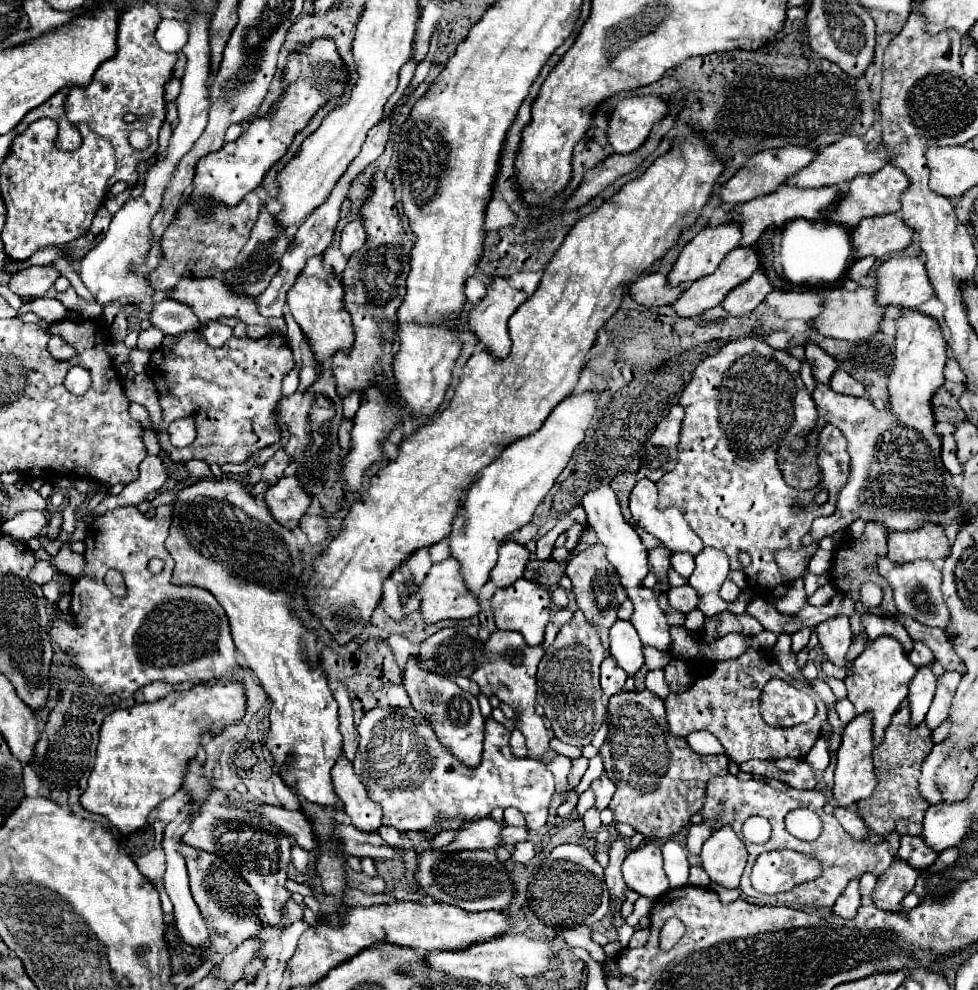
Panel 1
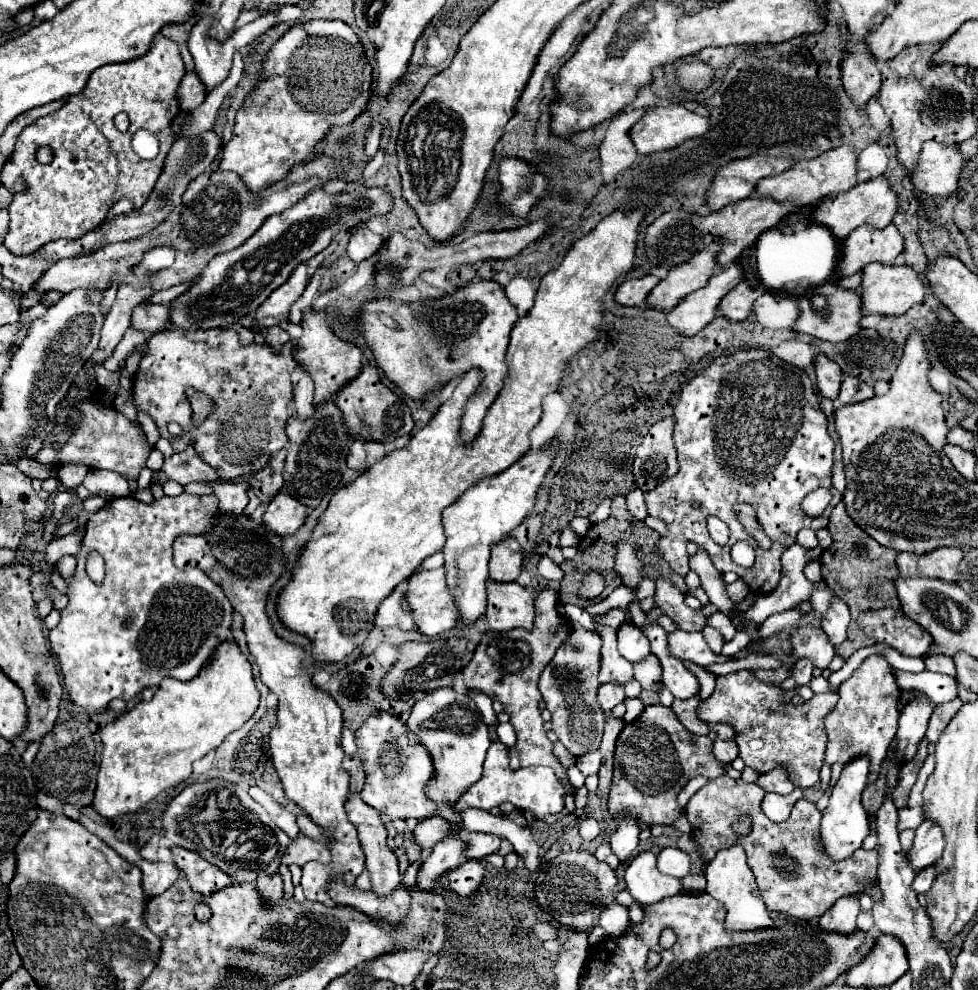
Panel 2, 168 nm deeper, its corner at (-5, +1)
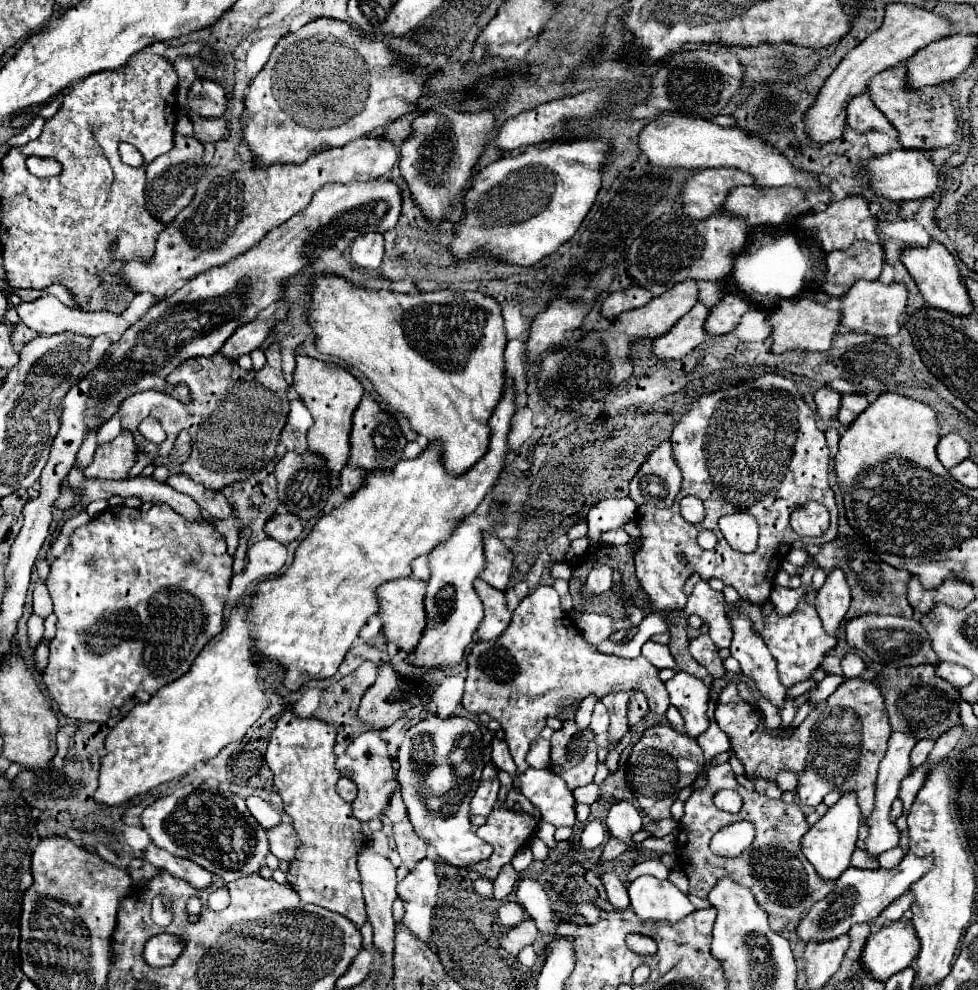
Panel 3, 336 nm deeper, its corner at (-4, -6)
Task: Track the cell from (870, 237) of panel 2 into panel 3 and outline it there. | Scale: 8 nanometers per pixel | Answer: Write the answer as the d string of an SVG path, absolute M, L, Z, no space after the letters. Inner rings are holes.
M854 243L846 251L834 251L826 257L826 277L820 291L830 297L840 297L858 279L876 281L884 265L884 251L880 243Z

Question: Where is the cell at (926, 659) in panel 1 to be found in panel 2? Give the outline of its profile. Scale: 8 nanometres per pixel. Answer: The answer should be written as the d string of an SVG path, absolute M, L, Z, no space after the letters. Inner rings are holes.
M925 654L925 668L929 672L941 672L941 674L949 674L955 676L955 666L951 664L949 656L935 656L935 654Z

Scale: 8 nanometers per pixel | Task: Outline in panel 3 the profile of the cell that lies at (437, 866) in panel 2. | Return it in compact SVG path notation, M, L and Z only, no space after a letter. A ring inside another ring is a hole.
M422 859L416 869L398 883L398 897L404 903L404 925L426 945L432 943L432 909L436 905L438 875L432 859Z

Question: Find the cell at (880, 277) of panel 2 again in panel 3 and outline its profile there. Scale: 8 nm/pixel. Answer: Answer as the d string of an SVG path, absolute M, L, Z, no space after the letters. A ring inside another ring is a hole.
M856 281L840 299L840 325L852 333L870 333L876 337L896 335L898 317L906 311L908 291L900 283L884 285L880 281Z

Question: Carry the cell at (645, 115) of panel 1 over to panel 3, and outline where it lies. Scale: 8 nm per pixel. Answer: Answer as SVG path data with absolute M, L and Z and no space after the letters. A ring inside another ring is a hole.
M660 115L648 123L640 133L640 149L652 165L658 167L684 167L684 169L708 169L708 167L736 167L754 177L756 187L798 187L818 191L822 181L818 175L800 171L782 153L772 149L756 135L748 135L740 127L720 127L706 119Z

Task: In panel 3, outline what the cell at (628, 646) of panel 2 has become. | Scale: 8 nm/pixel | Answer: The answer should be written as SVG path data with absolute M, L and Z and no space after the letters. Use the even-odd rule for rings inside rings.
M648 641L648 643L644 643L644 647L642 647L642 655L644 655L656 669L658 669L658 667L660 667L660 669L668 667L668 669L672 669L672 671L680 671L678 665L676 665L676 661L674 661L674 657L670 655L670 649L668 649L666 645Z

